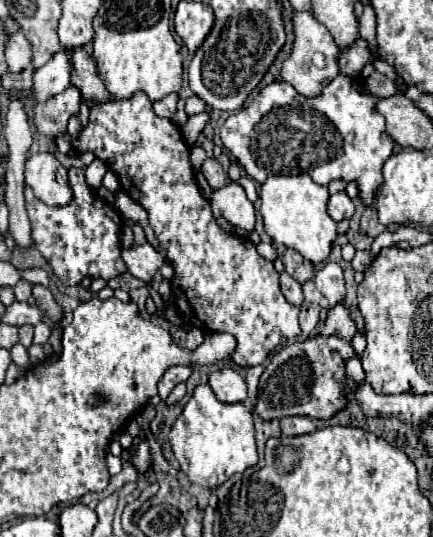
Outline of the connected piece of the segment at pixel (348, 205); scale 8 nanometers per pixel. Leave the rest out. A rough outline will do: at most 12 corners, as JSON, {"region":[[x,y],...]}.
{"region":[[346,192],[332,194],[328,214],[340,222],[352,218],[354,204]]}

